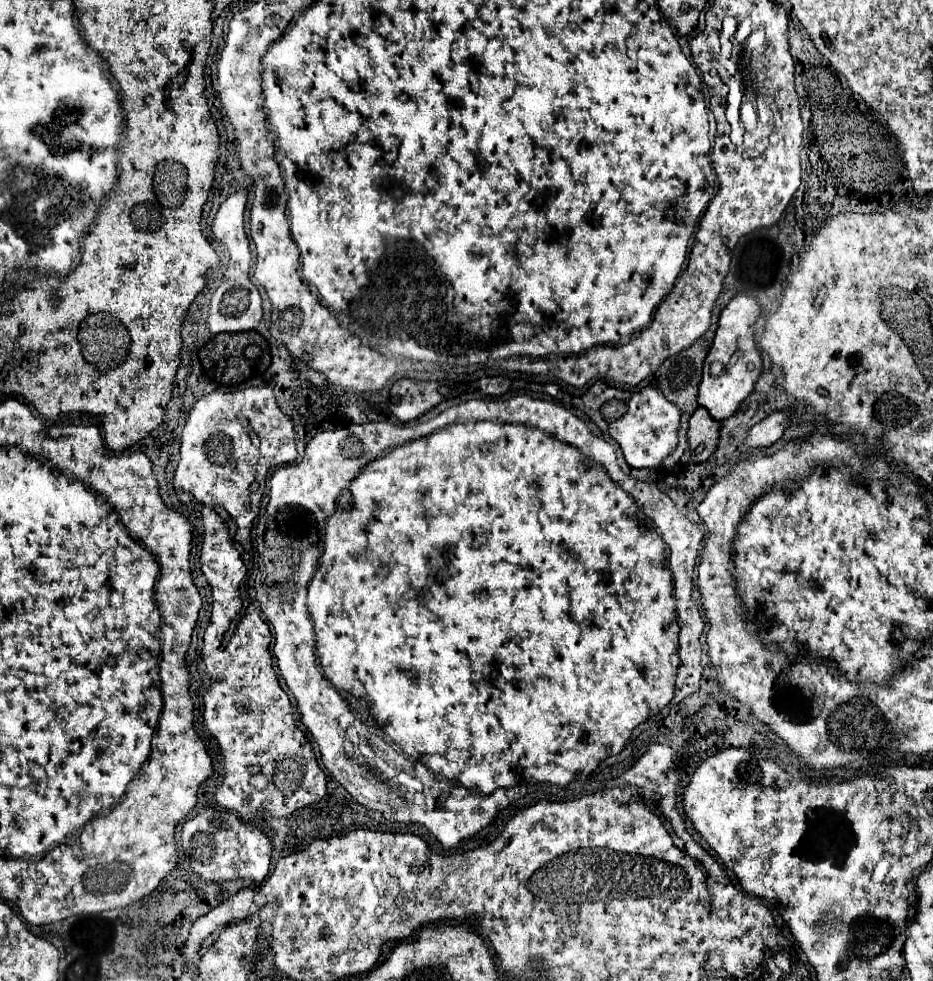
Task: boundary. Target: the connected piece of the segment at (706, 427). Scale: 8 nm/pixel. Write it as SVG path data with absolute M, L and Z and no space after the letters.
M697 408L689 420L689 448L691 462L705 462L717 448L721 424L711 418L705 408Z

